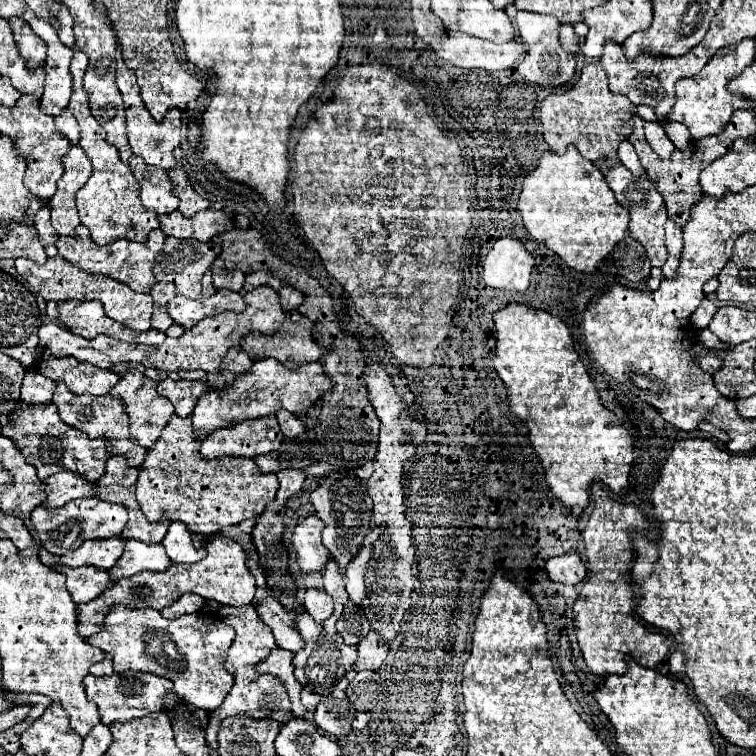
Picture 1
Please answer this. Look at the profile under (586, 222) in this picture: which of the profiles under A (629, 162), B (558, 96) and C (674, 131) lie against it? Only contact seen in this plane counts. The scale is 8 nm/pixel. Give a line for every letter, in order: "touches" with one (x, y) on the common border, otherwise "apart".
A: apart
B: touches (577, 150)
C: apart

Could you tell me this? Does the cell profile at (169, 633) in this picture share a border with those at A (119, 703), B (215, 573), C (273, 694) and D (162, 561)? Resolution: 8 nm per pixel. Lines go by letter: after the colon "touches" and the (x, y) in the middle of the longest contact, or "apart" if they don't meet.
A: touches (153, 674)
B: touches (124, 607)
C: touches (226, 659)
D: apart

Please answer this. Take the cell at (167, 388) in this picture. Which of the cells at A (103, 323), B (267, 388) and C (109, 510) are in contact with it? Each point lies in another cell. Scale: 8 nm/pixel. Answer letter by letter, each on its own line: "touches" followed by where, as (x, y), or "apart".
A: apart
B: touches (198, 400)
C: apart

